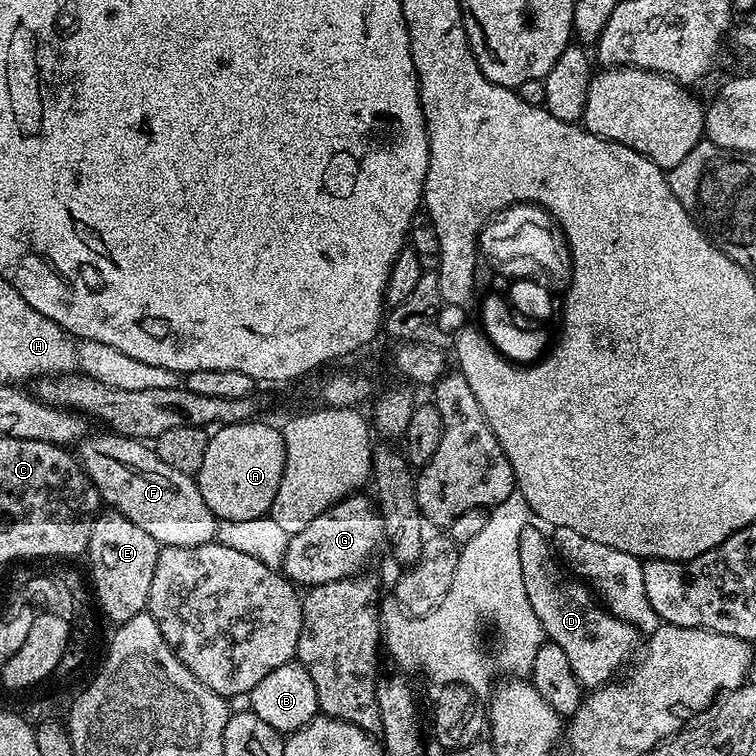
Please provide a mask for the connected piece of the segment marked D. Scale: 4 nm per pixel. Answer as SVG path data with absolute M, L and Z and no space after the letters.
M535 526L522 530L518 560L522 562L526 598L530 598L530 606L534 606L538 622L542 622L545 637L551 643L562 646L580 685L591 690L608 683L621 671L620 663L630 650L635 630L601 606L587 583L565 571L549 537L544 537Z

